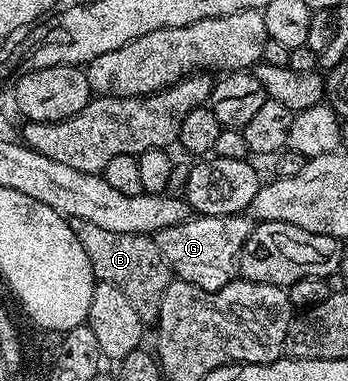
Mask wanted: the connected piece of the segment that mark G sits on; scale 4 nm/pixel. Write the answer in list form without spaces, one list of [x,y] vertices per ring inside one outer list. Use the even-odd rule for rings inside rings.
[[[201,214],[155,235],[156,243],[175,277],[203,290],[220,290],[238,274],[242,244],[250,236],[254,222],[244,214],[206,216]]]

